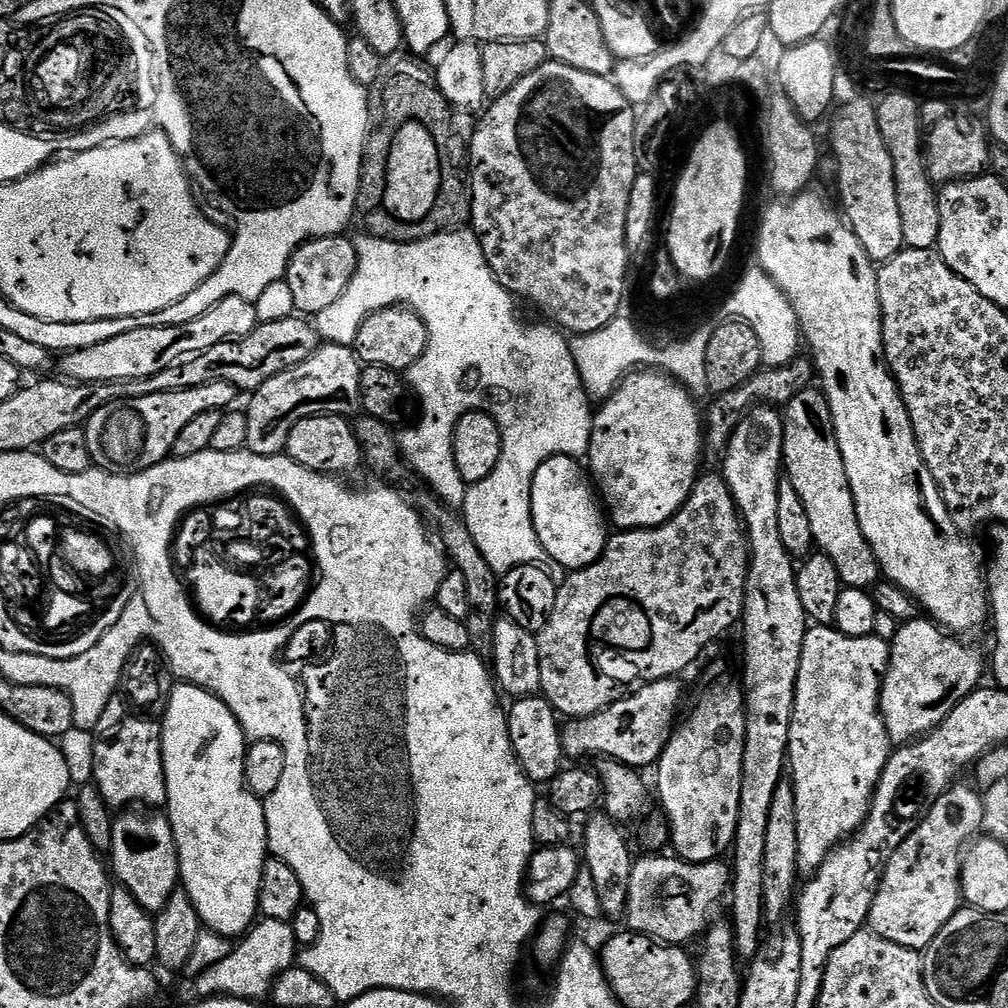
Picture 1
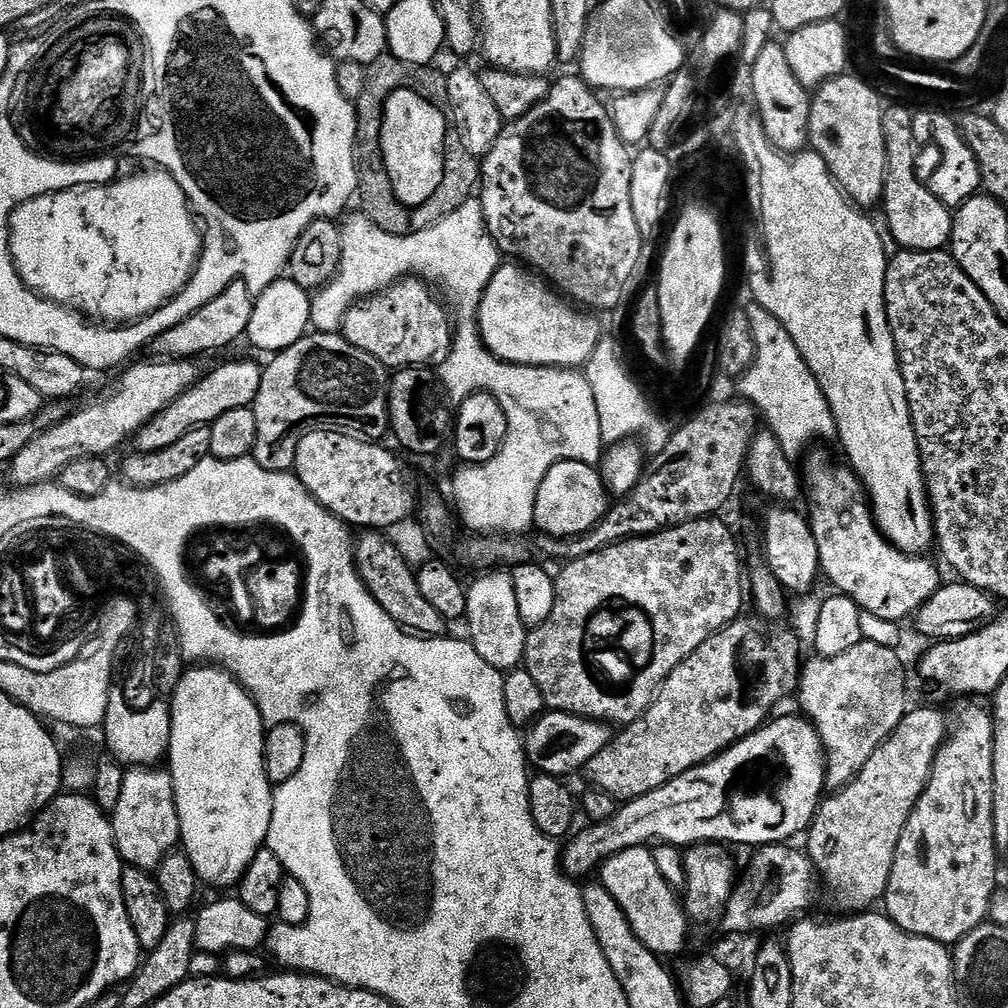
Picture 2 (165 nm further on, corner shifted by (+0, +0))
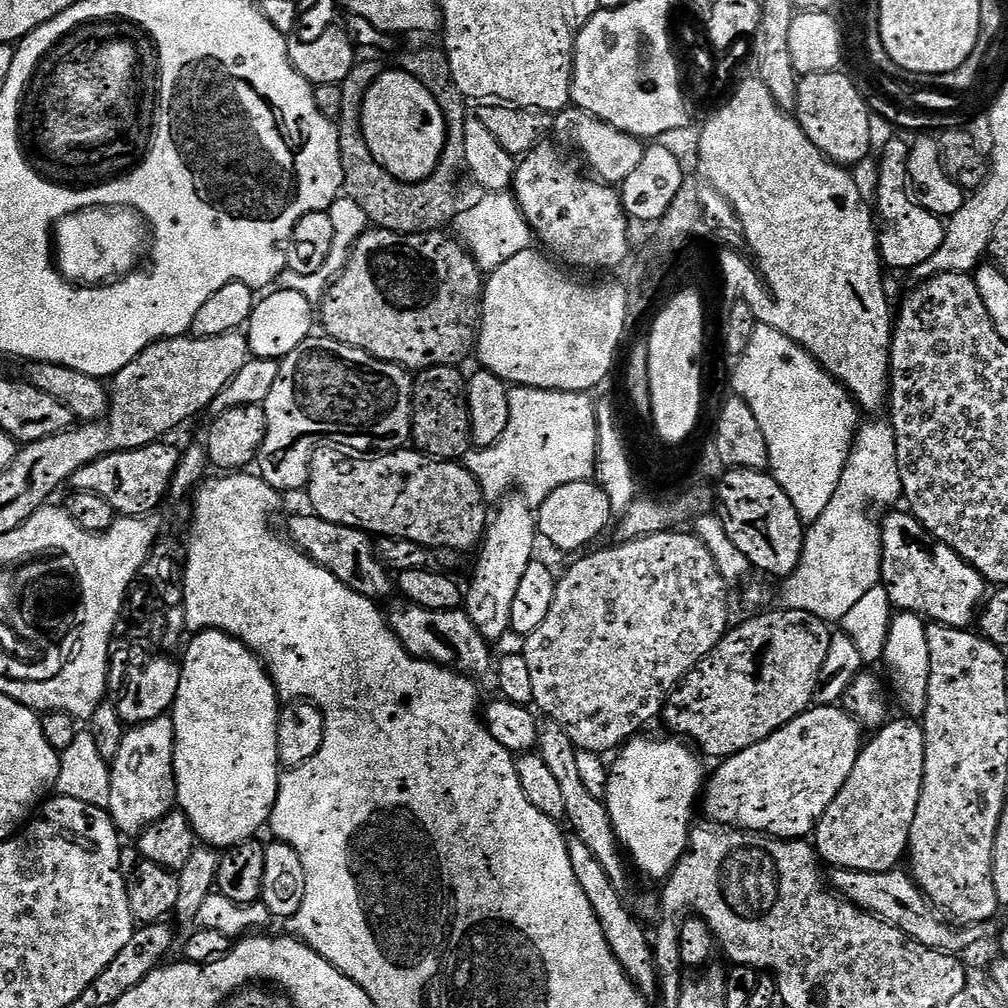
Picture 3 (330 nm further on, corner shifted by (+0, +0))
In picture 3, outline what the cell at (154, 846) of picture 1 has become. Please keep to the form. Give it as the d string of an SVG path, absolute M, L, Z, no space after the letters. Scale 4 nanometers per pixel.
M171 715L147 720L144 724L133 724L125 731L118 758L110 762L110 802L106 809L116 824L117 832L125 837L139 837L146 826L158 822L158 818L170 814L177 807L175 745L176 731Z

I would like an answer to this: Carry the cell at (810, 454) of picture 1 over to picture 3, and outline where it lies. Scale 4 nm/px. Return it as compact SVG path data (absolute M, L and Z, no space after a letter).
M889 511L888 517L880 524L881 532L881 574L882 585L888 591L889 602L893 609L900 612L915 612L921 618L945 624L951 628L971 629L986 599L986 581L968 560L963 560L957 552L950 550L940 540L935 540L929 532L916 521L911 511Z

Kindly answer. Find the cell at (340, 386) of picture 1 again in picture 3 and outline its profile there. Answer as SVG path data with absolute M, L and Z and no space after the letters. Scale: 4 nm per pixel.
M327 334L309 336L280 361L278 378L263 402L266 438L258 457L260 479L281 494L307 489L312 459L317 448L325 442L360 454L403 449L412 438L412 382L407 368L374 358L366 354L366 350L346 346Z

